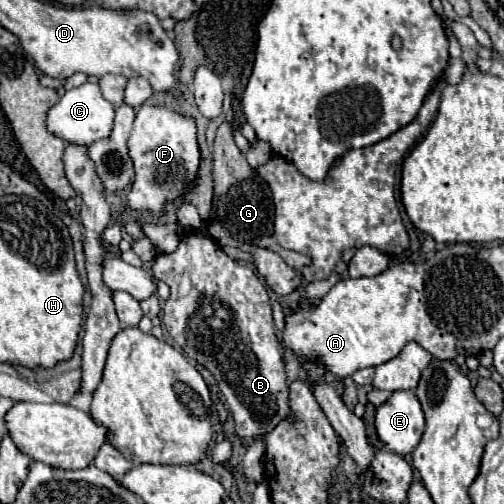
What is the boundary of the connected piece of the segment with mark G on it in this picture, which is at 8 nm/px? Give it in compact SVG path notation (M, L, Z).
M227 123L219 125L215 145L213 145L213 183L215 183L215 195L213 195L215 217L231 237L235 237L241 243L265 247L265 249L279 253L283 257L283 261L287 261L287 265L291 265L297 271L301 271L305 265L311 263L311 259L307 255L283 249L277 243L277 239L273 235L275 207L273 207L273 199L271 199L271 191L269 191L267 183L261 177L257 177L253 167L249 167L249 163L245 161L245 155L235 145L233 131Z

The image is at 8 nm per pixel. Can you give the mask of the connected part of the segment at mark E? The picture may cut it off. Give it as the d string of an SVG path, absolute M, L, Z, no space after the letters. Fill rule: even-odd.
M395 391L383 407L377 407L375 429L379 439L399 455L413 453L419 445L425 419L421 403L413 391Z

